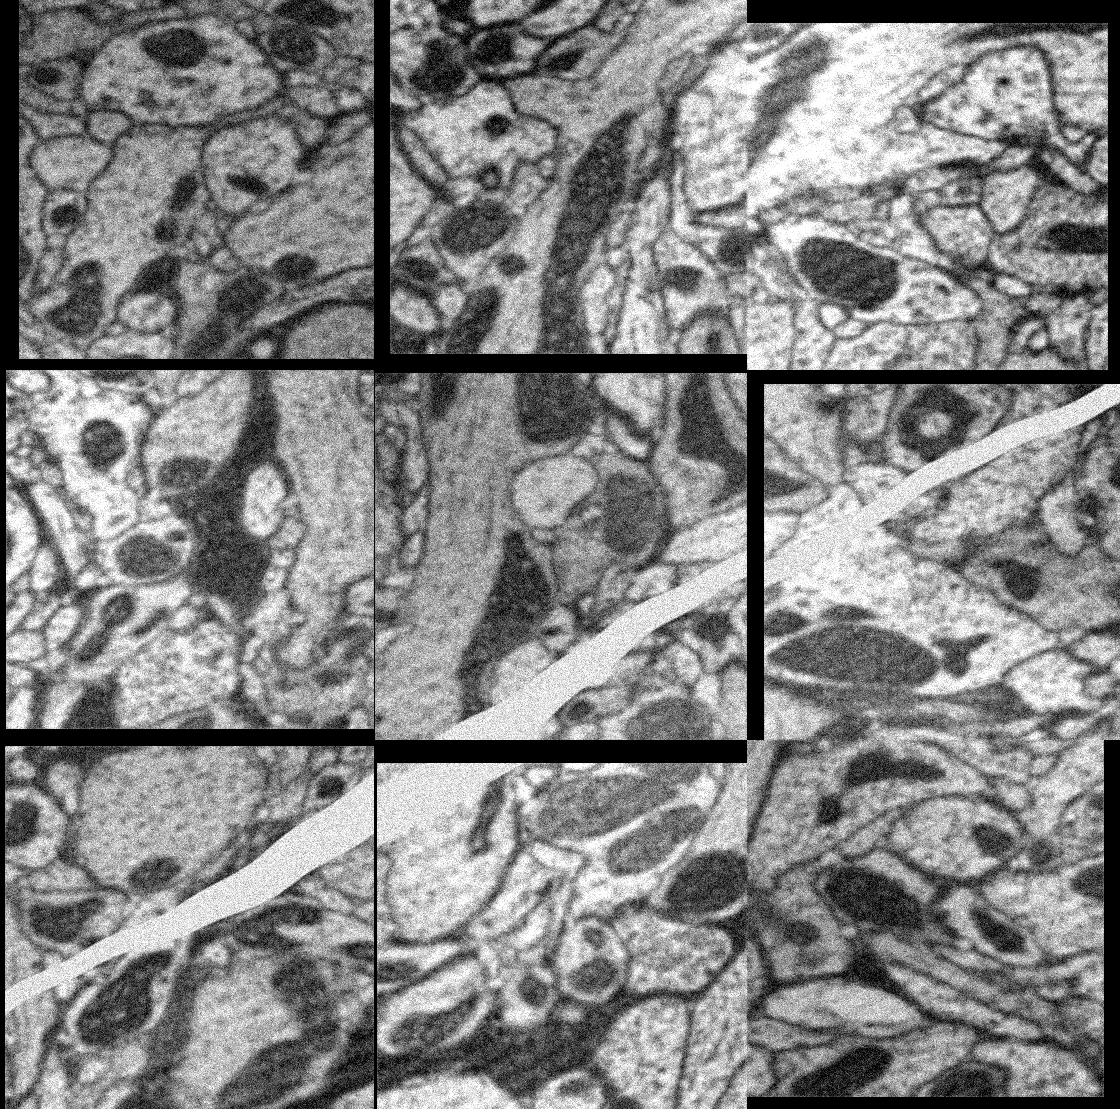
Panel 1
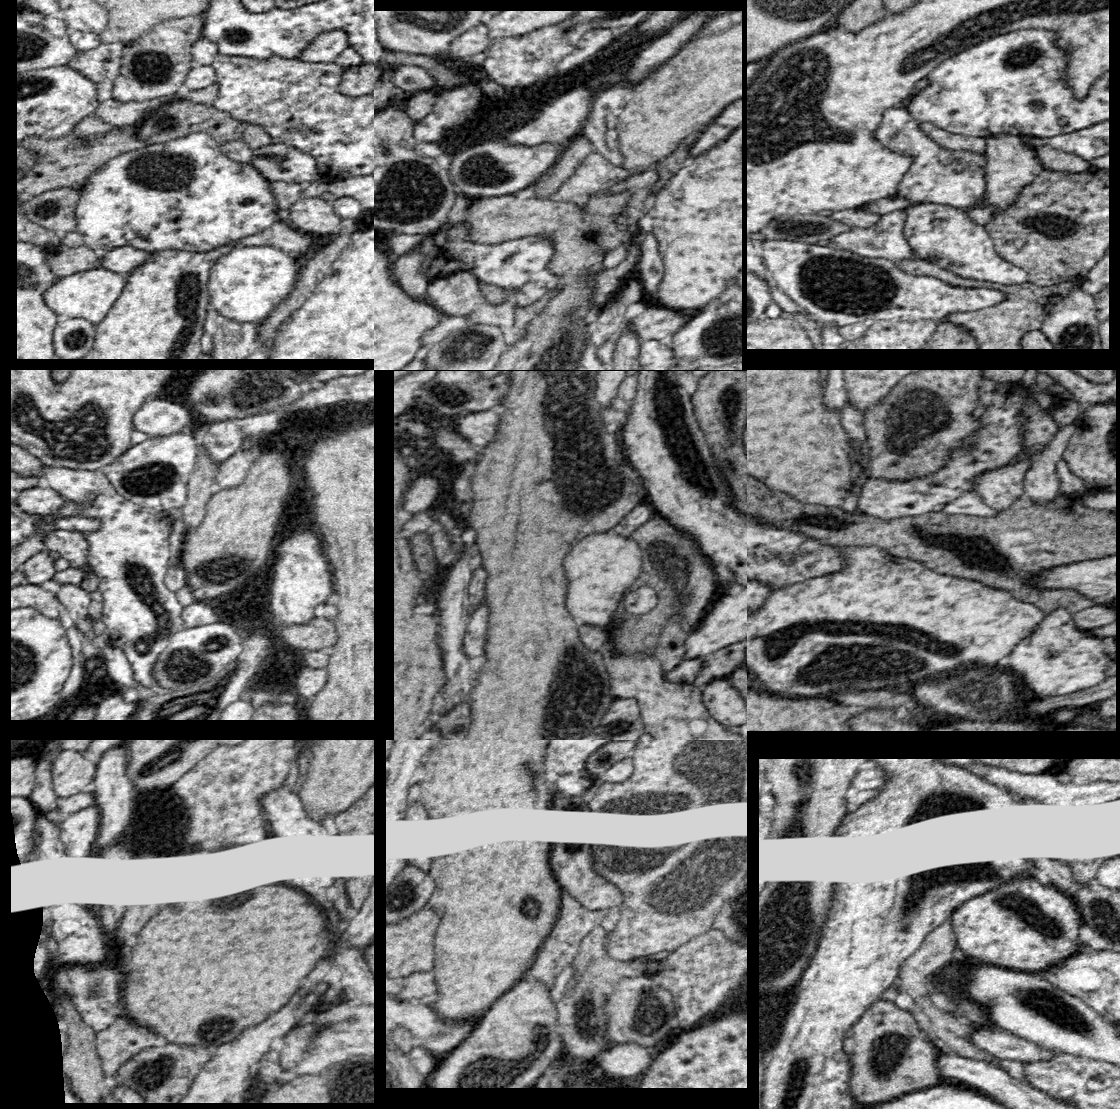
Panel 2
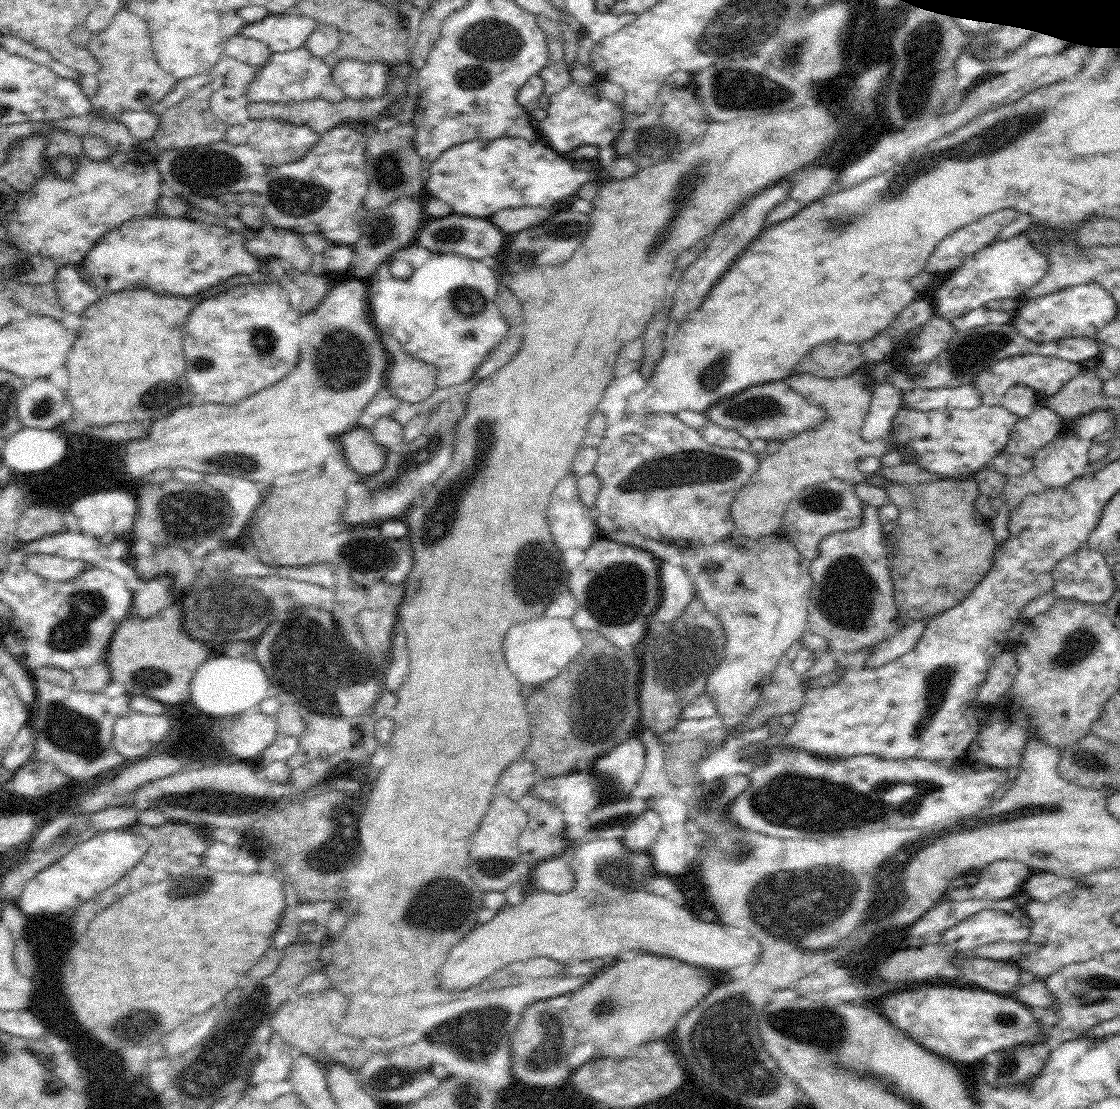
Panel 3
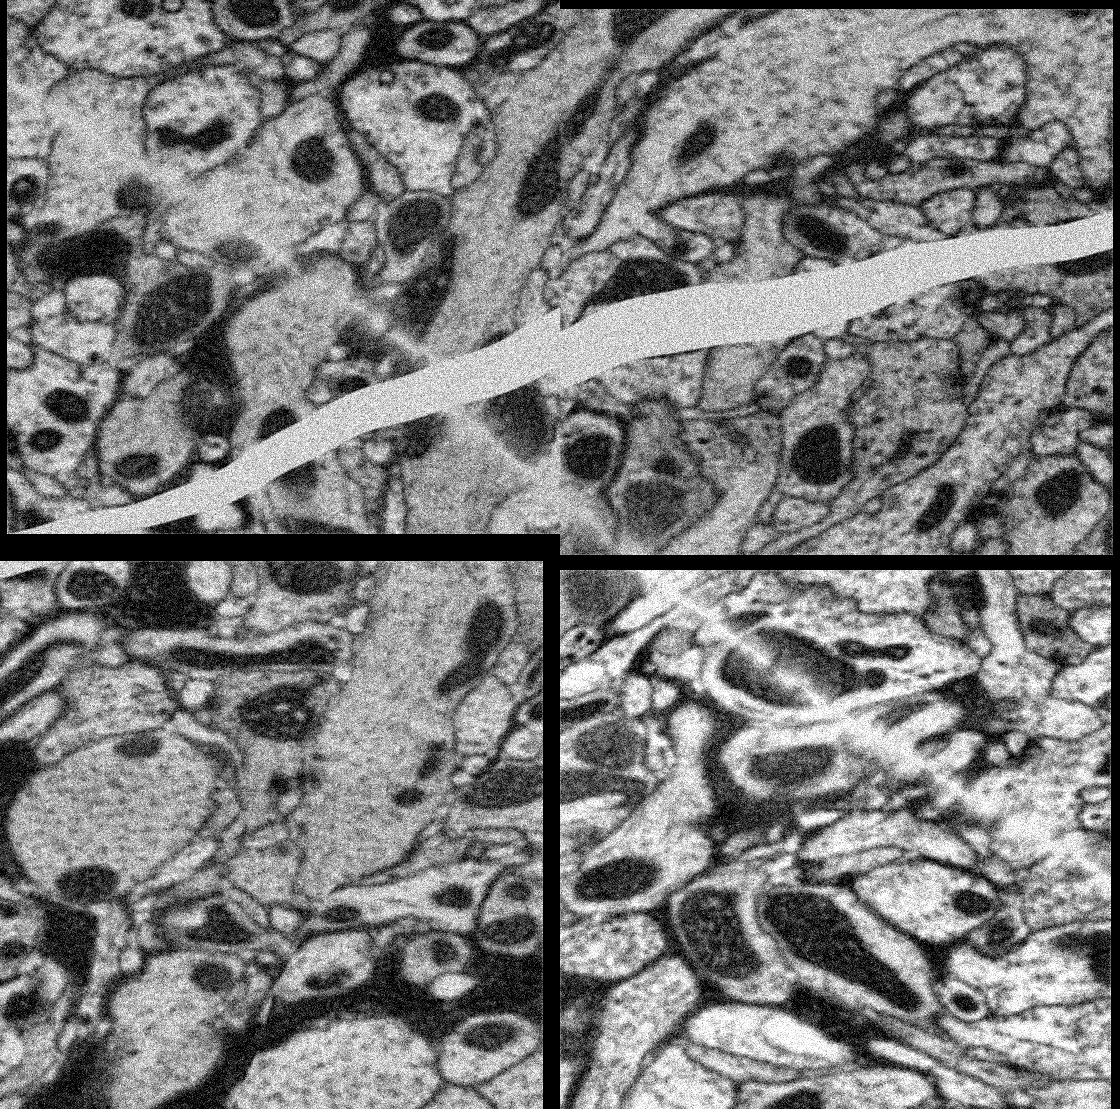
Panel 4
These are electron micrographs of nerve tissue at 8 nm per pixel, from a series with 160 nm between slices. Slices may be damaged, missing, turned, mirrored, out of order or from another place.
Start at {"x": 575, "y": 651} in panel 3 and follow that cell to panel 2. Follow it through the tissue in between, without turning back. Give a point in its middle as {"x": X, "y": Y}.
{"x": 600, "y": 571}

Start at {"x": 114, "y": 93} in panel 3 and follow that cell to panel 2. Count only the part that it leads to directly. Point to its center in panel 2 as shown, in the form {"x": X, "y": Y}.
{"x": 82, "y": 13}

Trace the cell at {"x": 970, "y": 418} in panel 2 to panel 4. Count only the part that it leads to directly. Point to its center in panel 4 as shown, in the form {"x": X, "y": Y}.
{"x": 911, "y": 413}

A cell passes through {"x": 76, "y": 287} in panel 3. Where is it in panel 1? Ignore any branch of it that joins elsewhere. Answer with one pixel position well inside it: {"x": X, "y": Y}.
{"x": 103, "y": 126}

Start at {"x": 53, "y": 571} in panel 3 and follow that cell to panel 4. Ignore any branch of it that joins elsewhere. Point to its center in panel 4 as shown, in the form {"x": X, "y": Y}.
{"x": 15, "y": 354}

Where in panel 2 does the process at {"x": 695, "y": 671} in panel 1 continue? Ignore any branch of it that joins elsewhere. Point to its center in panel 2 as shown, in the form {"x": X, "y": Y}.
{"x": 722, "y": 700}

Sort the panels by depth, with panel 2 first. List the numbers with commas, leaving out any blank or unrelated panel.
2, 1, 4, 3

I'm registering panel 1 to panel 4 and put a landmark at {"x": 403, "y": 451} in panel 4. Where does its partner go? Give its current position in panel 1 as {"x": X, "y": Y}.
{"x": 424, "y": 434}

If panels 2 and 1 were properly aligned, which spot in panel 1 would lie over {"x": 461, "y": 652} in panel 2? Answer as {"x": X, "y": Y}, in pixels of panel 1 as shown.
{"x": 404, "y": 543}

